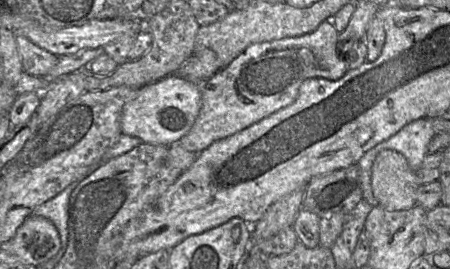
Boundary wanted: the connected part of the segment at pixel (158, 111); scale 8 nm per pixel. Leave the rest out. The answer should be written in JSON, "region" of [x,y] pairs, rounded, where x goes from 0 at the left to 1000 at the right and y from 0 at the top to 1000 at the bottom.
{"region":[[[393,271],[309,327],[271,401],[269,498],[304,509],[329,535],[373,543],[396,528],[420,491],[442,424],[447,338],[447,309],[411,294]]]}

